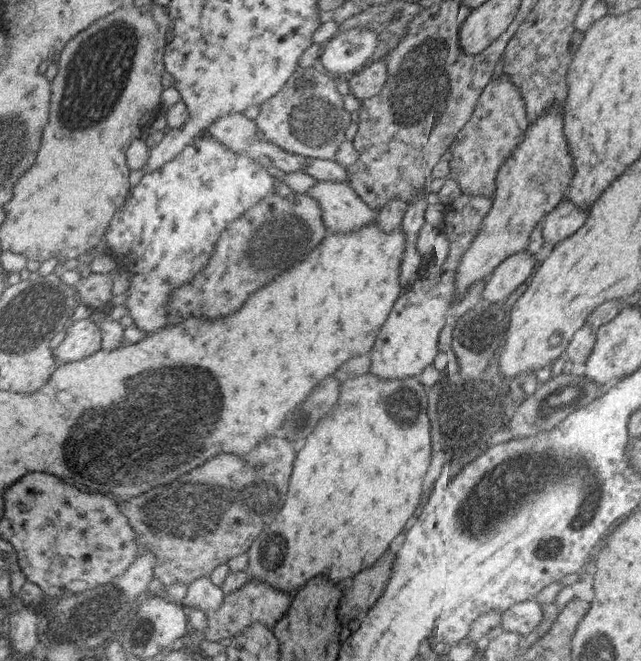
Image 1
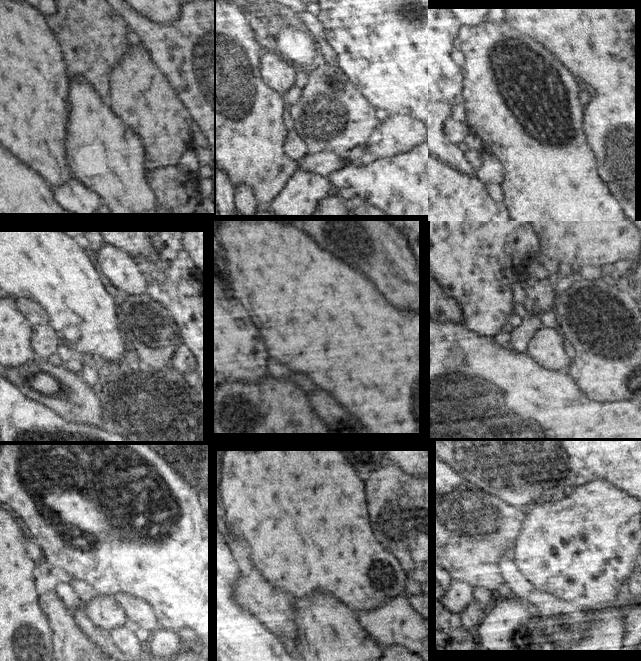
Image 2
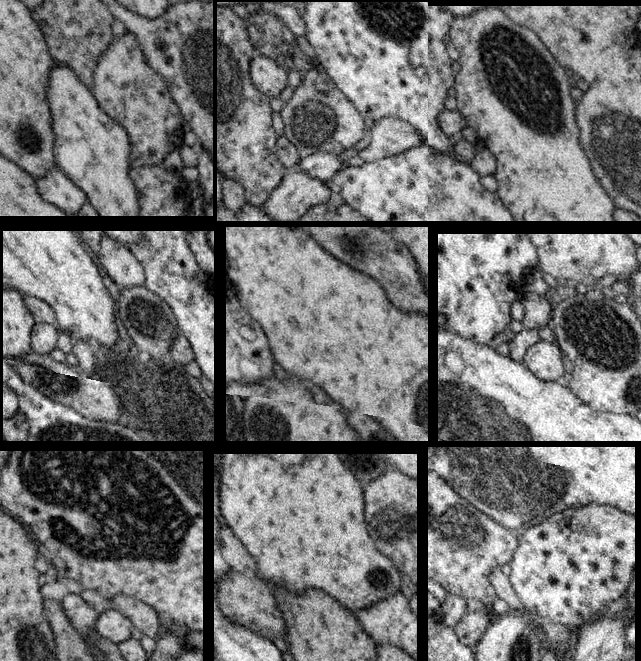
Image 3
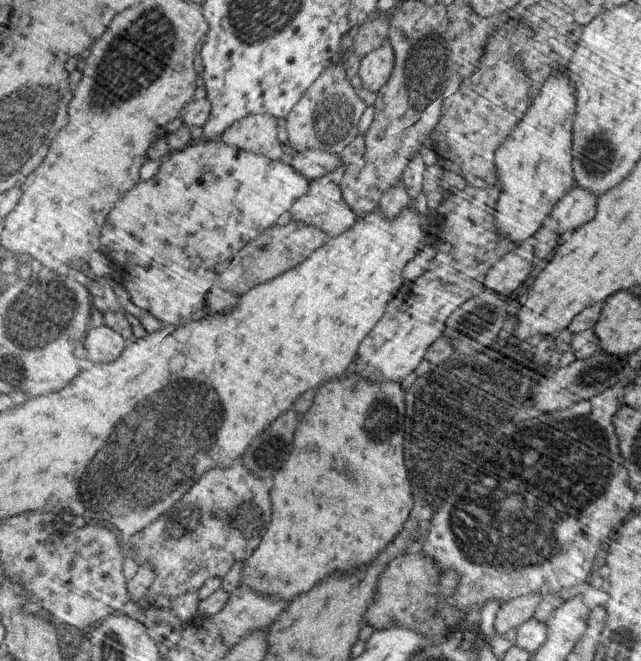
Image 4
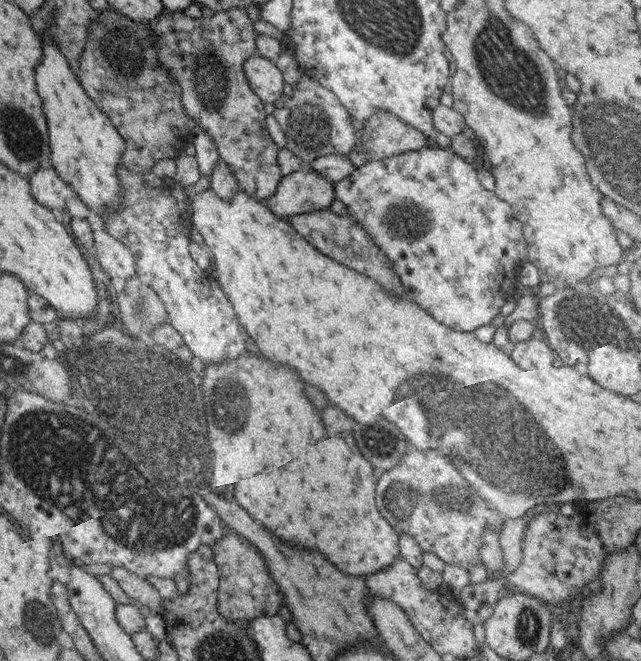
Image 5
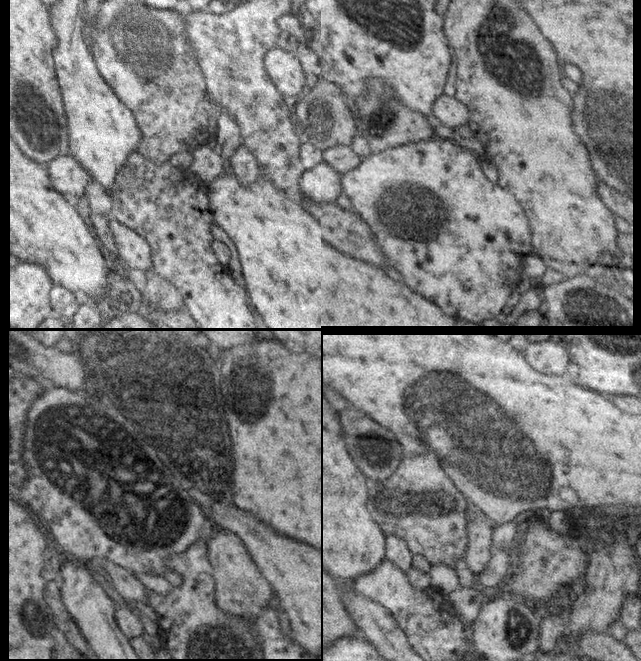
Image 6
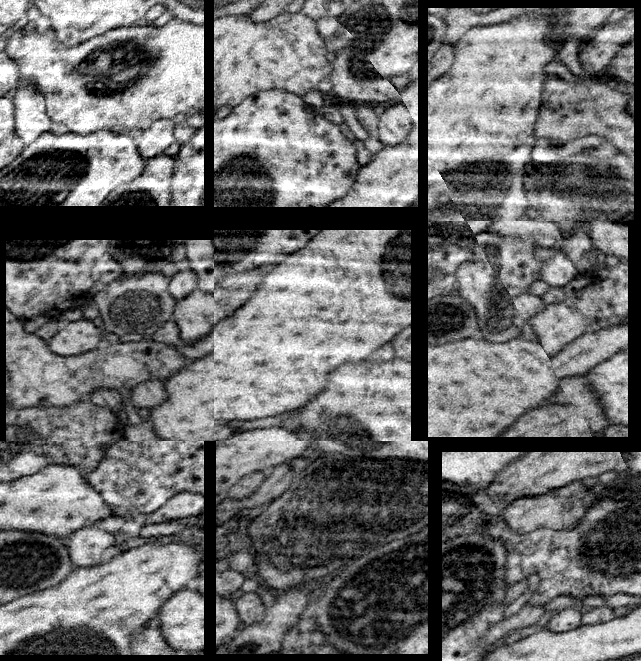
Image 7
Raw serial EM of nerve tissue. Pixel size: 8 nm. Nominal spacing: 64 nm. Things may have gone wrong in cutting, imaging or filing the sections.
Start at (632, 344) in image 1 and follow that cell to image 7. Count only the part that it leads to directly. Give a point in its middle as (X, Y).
(190, 621)

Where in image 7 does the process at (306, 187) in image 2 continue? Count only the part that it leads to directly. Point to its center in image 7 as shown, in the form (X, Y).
(196, 313)

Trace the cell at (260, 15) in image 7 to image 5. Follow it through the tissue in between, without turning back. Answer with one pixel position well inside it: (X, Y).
(624, 220)

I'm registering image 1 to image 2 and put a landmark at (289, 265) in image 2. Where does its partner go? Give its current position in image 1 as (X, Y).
(341, 267)

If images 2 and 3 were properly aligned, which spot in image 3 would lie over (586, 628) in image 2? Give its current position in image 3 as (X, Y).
(583, 648)

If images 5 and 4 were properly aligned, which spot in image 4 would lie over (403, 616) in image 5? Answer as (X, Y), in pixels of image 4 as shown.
(244, 636)

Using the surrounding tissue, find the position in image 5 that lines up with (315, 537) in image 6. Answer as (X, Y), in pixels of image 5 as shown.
(318, 536)

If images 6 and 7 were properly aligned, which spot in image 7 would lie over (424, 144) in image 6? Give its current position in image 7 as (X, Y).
(178, 172)

